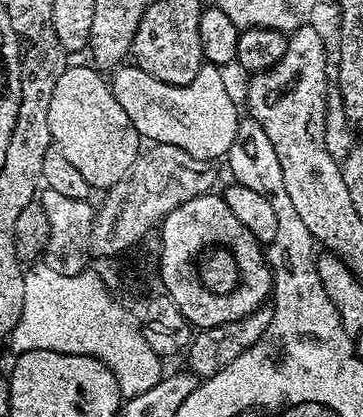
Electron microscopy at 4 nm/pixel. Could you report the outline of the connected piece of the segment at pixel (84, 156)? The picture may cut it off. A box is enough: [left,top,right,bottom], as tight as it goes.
[48,66,142,189]

